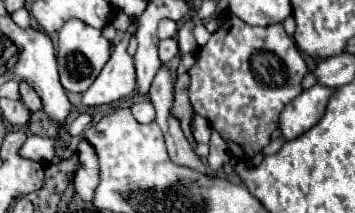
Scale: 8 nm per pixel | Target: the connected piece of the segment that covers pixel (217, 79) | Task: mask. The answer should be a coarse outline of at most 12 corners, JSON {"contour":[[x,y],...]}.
{"contour":[[226,16],[188,70],[236,160],[270,142],[306,62],[282,24]]}

